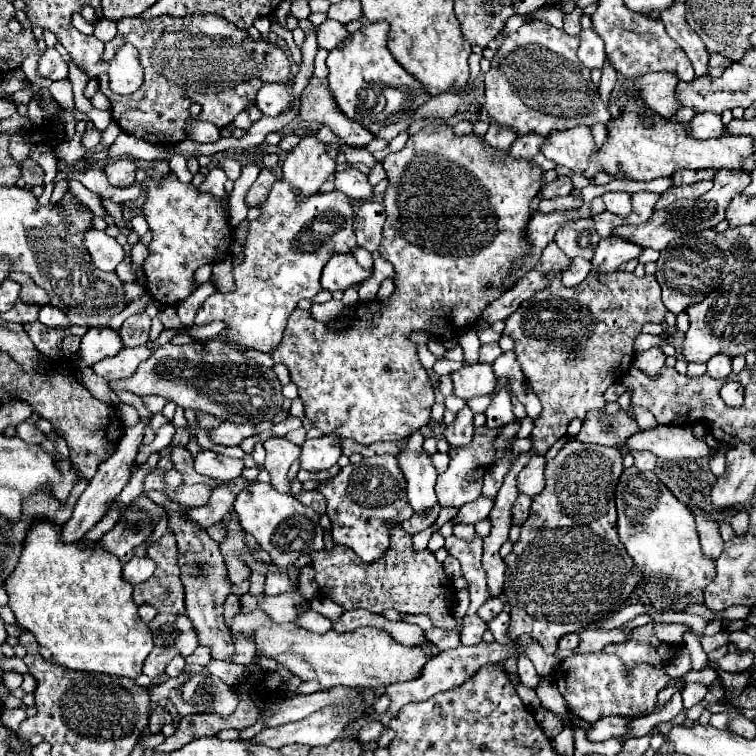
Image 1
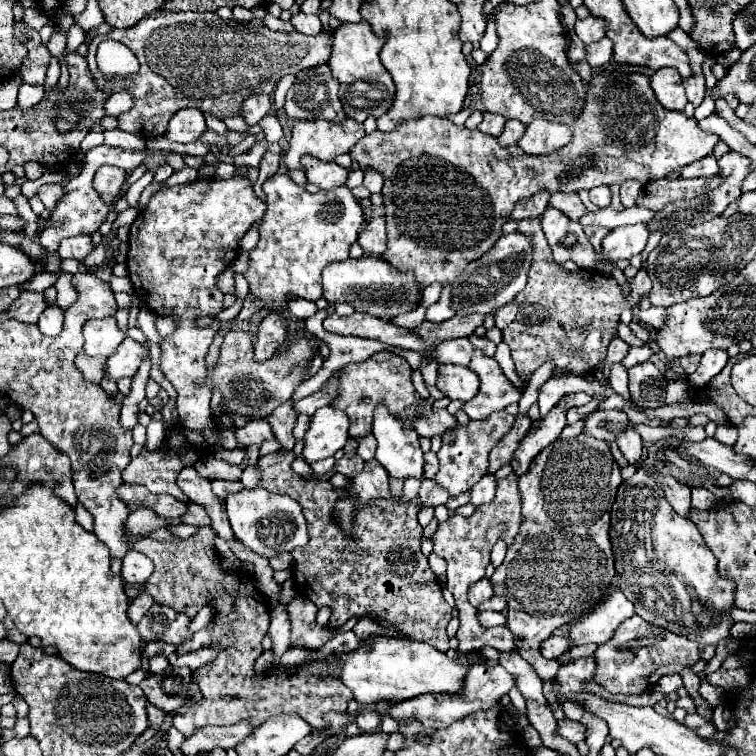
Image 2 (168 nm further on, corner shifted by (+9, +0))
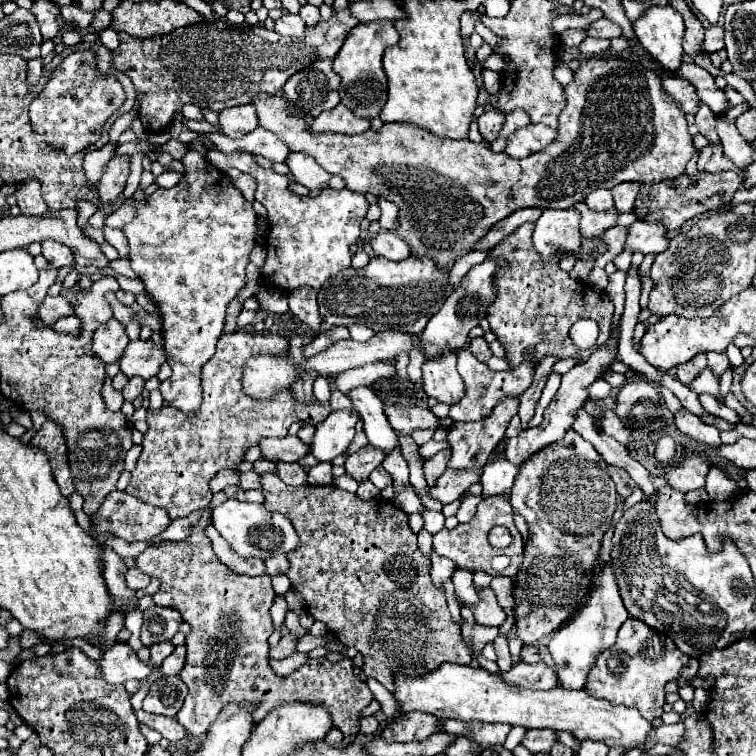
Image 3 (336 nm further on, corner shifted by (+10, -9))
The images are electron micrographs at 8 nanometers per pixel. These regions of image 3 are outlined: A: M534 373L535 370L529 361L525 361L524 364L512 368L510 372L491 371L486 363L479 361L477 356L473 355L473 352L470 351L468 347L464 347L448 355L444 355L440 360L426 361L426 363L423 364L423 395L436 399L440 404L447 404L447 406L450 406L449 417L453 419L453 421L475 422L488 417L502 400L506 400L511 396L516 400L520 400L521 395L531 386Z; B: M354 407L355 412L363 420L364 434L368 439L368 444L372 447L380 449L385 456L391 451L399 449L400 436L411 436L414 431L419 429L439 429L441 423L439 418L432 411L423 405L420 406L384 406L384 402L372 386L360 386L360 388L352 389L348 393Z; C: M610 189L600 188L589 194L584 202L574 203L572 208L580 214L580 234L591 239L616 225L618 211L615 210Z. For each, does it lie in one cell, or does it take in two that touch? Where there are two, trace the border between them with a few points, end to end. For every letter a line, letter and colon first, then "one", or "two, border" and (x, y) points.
A: two, border (457, 351), (457, 369), (464, 383), (465, 392), (457, 403), (450, 406)
B: two, border (384, 406), (383, 410), (388, 418), (388, 422), (399, 434)
C: two, border (584, 201), (594, 211), (607, 211), (613, 208)

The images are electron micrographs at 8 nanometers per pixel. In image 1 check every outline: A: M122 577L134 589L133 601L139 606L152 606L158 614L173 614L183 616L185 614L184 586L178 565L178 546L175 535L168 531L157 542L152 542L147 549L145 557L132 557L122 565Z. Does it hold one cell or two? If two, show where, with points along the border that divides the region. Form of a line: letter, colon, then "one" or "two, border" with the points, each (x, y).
A: two, border (146, 554), (155, 564), (155, 567), (152, 574), (146, 580), (133, 586)

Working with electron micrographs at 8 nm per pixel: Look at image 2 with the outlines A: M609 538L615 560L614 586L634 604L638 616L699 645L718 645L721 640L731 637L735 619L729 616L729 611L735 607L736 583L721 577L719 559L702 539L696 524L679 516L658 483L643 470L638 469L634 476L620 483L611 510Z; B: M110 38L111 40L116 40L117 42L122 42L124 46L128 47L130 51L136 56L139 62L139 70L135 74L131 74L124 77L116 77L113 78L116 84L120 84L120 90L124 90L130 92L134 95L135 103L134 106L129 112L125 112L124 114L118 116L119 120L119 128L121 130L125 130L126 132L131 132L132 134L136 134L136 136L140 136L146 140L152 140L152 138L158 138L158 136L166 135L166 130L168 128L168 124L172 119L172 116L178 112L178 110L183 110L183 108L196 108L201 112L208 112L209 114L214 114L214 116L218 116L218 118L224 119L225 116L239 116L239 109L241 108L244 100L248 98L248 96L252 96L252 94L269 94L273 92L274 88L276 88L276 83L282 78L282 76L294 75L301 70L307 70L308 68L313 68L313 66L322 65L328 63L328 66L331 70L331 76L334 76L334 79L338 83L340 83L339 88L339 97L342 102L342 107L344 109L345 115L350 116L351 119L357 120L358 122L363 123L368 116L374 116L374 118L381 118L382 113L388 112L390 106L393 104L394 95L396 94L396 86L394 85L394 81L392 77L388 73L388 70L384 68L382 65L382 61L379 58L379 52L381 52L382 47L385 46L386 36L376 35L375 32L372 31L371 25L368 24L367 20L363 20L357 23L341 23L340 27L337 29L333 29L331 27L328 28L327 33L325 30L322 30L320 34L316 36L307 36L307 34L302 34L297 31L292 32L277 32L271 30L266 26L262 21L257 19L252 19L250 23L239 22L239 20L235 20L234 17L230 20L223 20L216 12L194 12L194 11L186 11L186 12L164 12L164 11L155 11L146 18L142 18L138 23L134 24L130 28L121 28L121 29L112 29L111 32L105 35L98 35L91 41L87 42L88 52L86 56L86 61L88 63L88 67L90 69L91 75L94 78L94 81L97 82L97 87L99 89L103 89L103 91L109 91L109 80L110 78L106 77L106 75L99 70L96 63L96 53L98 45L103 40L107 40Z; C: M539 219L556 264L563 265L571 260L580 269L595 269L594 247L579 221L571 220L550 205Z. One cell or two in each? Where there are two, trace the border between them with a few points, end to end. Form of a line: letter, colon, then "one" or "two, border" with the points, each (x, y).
A: one
B: two, border (334, 30), (332, 32), (331, 52), (327, 59), (328, 62)
C: one

